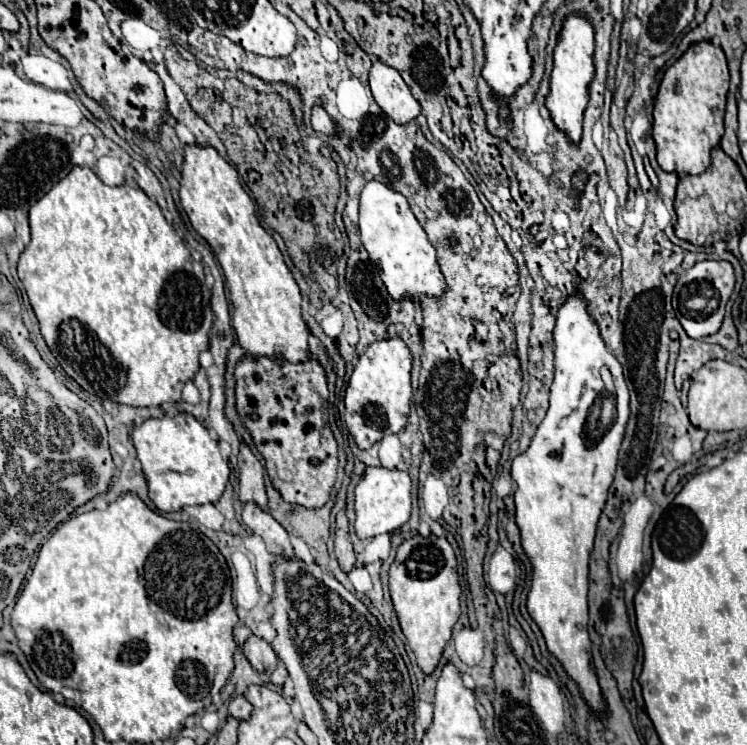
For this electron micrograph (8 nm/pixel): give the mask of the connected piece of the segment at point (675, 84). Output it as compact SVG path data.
M713 42L693 44L671 68L667 68L653 108L653 140L657 144L657 162L665 172L687 176L701 174L709 168L711 148L717 146L723 134L727 90L727 60L723 50Z

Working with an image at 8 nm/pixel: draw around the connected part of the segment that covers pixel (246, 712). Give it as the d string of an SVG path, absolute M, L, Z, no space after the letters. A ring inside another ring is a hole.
M237 696L231 700L229 704L229 714L235 718L235 720L249 720L253 712L253 706L243 698L243 696Z

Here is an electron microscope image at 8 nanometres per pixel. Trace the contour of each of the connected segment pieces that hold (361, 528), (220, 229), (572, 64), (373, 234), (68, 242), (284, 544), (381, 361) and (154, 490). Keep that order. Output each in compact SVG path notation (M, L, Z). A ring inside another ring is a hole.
M367 468L355 488L355 532L359 538L373 538L377 534L393 532L403 526L411 516L411 478L401 470Z
M185 146L179 196L193 228L209 242L225 272L229 296L235 306L233 328L241 348L255 358L271 356L279 364L283 360L293 364L307 362L311 358L307 342L309 328L301 318L299 286L285 266L275 240L259 224L255 206L239 182L237 170L215 148Z
M569 16L563 24L563 30L559 34L559 42L555 48L555 66L551 74L551 90L547 96L547 108L551 112L553 122L573 140L579 142L581 138L581 122L583 122L583 112L587 108L589 100L589 82L593 80L595 66L593 66L593 48L595 48L595 38L593 38L593 26L587 18L579 16Z
M369 180L359 200L359 230L369 258L377 264L379 276L395 300L417 300L423 294L439 296L445 292L445 280L435 258L435 248L401 192L391 190L379 180Z
M75 166L65 178L61 178L43 198L39 198L29 210L31 224L31 242L21 252L17 270L19 278L27 290L31 306L41 326L41 334L59 360L63 370L89 394L99 396L101 400L113 400L127 406L161 406L163 402L179 402L181 390L187 380L191 380L199 370L199 354L209 346L209 330L213 324L211 312L211 294L205 288L205 274L199 260L193 260L183 240L177 236L173 226L165 220L157 202L149 200L141 188L135 186L107 186L95 172L87 166Z
M243 502L243 522L265 540L273 556L275 554L285 554L287 558L293 556L293 546L289 542L287 530L271 516L269 510L261 508L255 502Z
M401 338L369 344L359 356L345 390L345 424L359 448L371 448L387 434L399 432L409 418L411 406L411 352Z
M191 414L149 418L131 430L131 440L149 482L149 496L159 510L175 512L187 504L215 504L221 498L229 482L229 464L223 460L217 440Z

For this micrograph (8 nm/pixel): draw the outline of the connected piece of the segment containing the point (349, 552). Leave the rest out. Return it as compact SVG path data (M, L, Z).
M345 512L337 514L337 530L335 530L335 556L343 572L349 572L355 566L355 552L349 538L349 524Z

